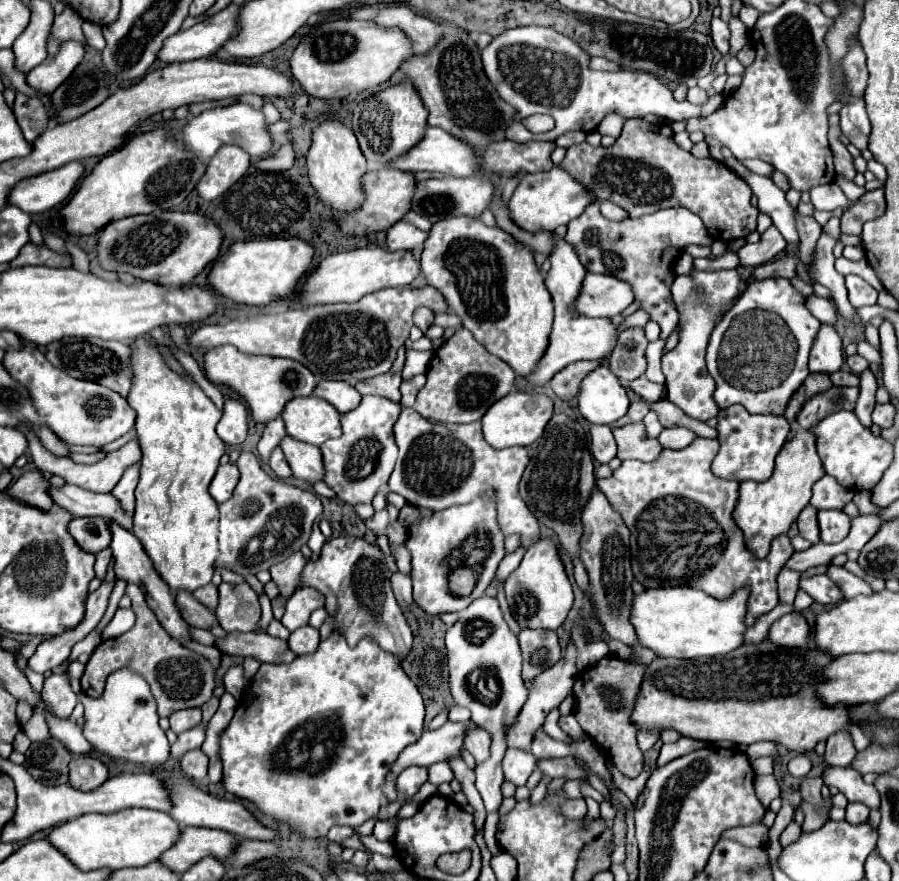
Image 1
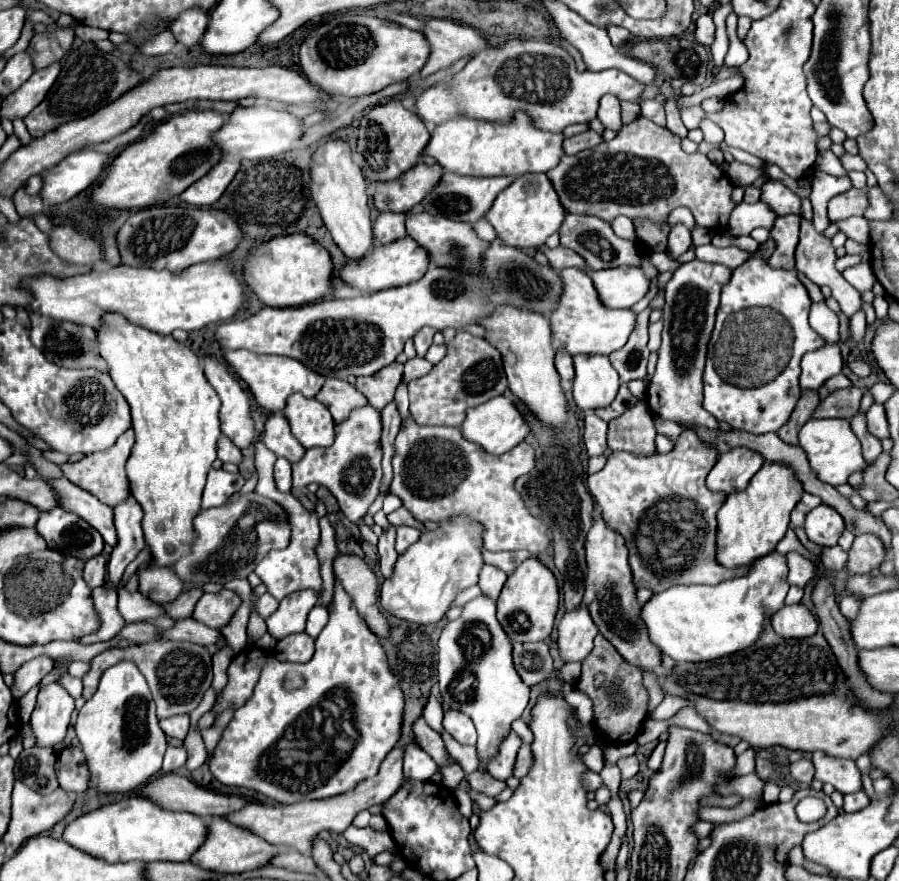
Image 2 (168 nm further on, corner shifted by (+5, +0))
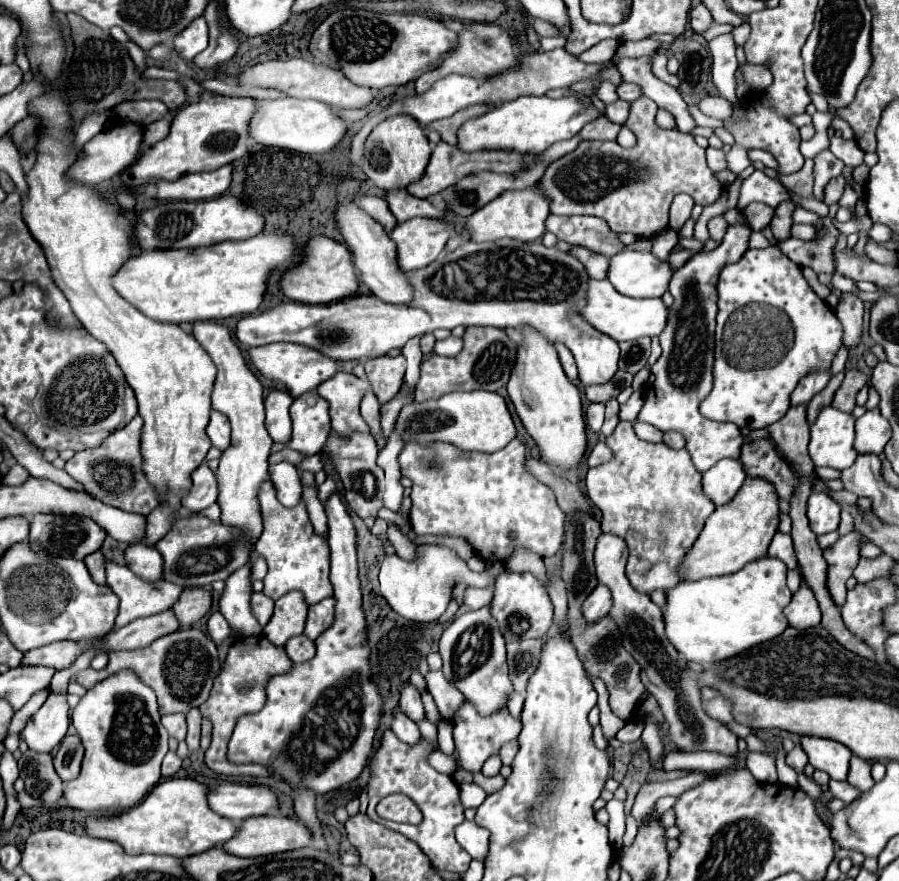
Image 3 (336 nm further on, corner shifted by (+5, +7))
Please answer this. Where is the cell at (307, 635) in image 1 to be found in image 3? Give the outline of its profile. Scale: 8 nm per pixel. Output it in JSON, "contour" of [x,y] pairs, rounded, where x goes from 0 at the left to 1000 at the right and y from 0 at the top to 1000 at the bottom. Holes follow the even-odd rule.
{"contour":[[[340,721],[325,723],[325,725],[318,730],[316,737],[318,737],[320,746],[323,746],[327,753],[340,753],[340,750],[345,750],[345,748],[352,743],[352,734],[349,734],[349,730],[347,730]]]}

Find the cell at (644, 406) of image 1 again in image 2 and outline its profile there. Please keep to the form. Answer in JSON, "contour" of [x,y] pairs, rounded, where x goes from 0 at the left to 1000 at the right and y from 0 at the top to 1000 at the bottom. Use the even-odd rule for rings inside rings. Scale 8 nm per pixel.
{"contour":[[[692,436],[692,438],[690,438],[690,445],[687,445],[687,449],[685,449],[685,454],[683,454],[676,463],[667,463],[667,465],[663,465],[663,472],[670,474],[672,479],[679,479],[679,477],[692,472],[696,465],[701,465],[703,461],[707,461],[707,459],[712,456],[712,454],[705,452],[705,449],[703,449],[703,454],[701,454],[701,449],[703,449],[703,447],[701,447],[699,438]]]}

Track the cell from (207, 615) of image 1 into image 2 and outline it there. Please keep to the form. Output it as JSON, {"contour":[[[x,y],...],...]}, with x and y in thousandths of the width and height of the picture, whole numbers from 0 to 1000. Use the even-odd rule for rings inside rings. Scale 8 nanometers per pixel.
{"contour":[[[167,642],[162,647],[156,647],[154,656],[156,656],[156,672],[167,681],[171,681],[174,686],[189,686],[205,670],[202,658],[198,658],[191,645]]]}

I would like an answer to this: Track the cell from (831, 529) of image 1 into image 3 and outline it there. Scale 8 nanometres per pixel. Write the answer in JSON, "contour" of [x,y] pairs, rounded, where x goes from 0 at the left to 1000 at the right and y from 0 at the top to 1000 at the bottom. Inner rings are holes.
{"contour":[[[903,560],[899,566],[899,589],[908,607],[930,603],[934,594],[934,573],[919,560]]]}

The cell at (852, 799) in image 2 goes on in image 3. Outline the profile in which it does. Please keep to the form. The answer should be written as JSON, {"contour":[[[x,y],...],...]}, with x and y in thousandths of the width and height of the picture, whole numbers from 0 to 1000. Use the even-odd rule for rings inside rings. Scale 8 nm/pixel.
{"contour":[[[948,859],[945,862],[945,875],[943,875],[943,889],[959,896],[959,898],[966,898],[970,891],[972,891],[972,884],[968,882],[968,866],[957,862],[957,859]]]}

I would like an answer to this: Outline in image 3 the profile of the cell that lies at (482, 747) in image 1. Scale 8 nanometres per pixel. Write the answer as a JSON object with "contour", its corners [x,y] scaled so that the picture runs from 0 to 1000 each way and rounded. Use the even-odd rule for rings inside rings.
{"contour":[[[492,759],[476,762],[472,771],[474,771],[476,784],[481,787],[481,791],[485,796],[485,802],[487,802],[489,812],[501,818],[505,814],[505,809],[509,807],[509,802],[514,800],[514,796],[516,796],[514,787],[509,787],[509,782],[505,782],[505,778],[501,778],[501,773],[494,771]]]}

